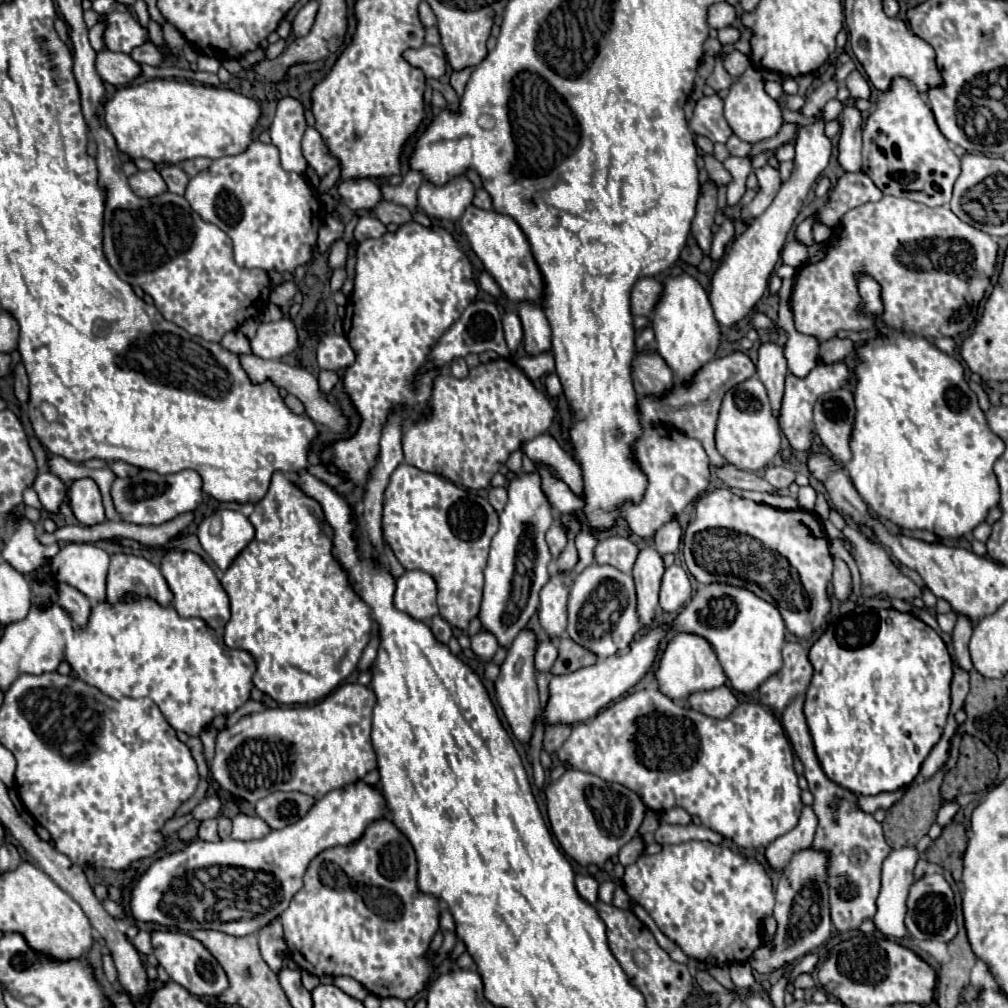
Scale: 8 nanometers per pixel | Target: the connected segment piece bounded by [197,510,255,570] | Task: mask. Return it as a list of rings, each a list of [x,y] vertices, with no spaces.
[[[221,510],[221,532],[217,536],[209,534],[209,518],[199,524],[197,536],[203,550],[211,556],[211,560],[221,568],[227,570],[235,556],[253,540],[255,530],[249,518],[237,510]]]

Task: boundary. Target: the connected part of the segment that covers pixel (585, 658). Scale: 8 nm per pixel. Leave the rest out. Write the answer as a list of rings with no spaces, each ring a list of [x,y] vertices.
[[[563,636],[559,640],[557,650],[559,650],[559,656],[551,668],[551,674],[569,674],[569,672],[575,672],[583,666],[591,666],[597,660],[589,650],[575,644],[569,636]]]

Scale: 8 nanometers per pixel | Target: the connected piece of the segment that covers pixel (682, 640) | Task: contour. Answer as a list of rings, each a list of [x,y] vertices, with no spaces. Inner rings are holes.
[[[677,632],[667,642],[667,646],[659,658],[659,664],[655,668],[655,682],[657,682],[657,690],[661,694],[665,694],[671,700],[681,700],[695,692],[719,688],[727,682],[727,678],[725,678],[725,672],[717,660],[713,646],[703,636]]]

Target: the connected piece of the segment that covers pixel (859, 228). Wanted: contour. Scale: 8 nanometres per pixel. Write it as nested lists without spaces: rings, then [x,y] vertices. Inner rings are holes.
[[[883,196],[879,202],[867,202],[863,206],[857,206],[855,210],[849,210],[841,218],[837,232],[829,238],[825,256],[815,264],[807,262],[797,268],[791,294],[795,328],[801,334],[819,338],[819,342],[833,338],[837,330],[863,332],[877,326],[879,322],[907,336],[943,338],[965,334],[977,320],[979,302],[985,294],[985,288],[989,286],[995,258],[997,242],[989,234],[959,220],[951,212],[951,208],[929,208],[919,202],[911,202],[909,198]],[[861,274],[871,276],[881,286],[883,312],[879,316],[863,312],[863,302],[857,288],[857,280]]]

